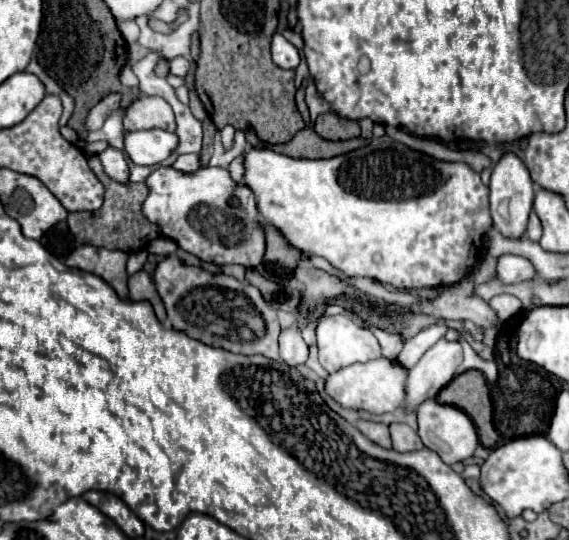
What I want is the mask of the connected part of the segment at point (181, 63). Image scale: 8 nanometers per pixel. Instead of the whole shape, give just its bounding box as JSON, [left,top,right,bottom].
[169,58,189,76]

